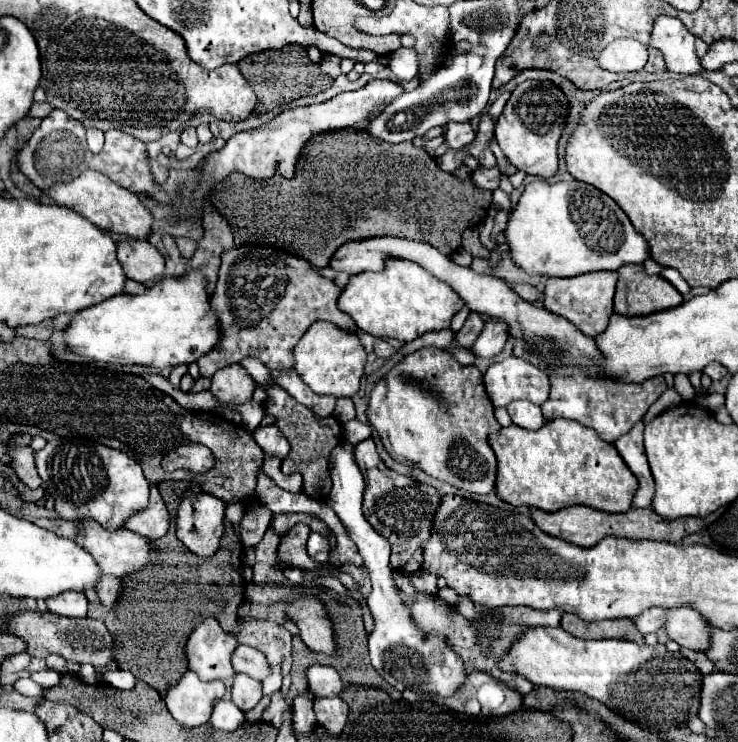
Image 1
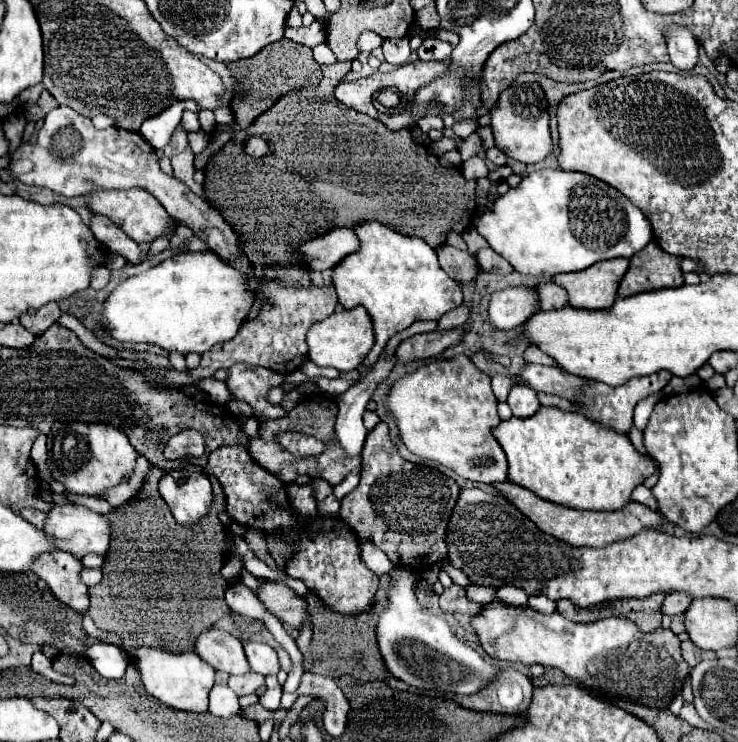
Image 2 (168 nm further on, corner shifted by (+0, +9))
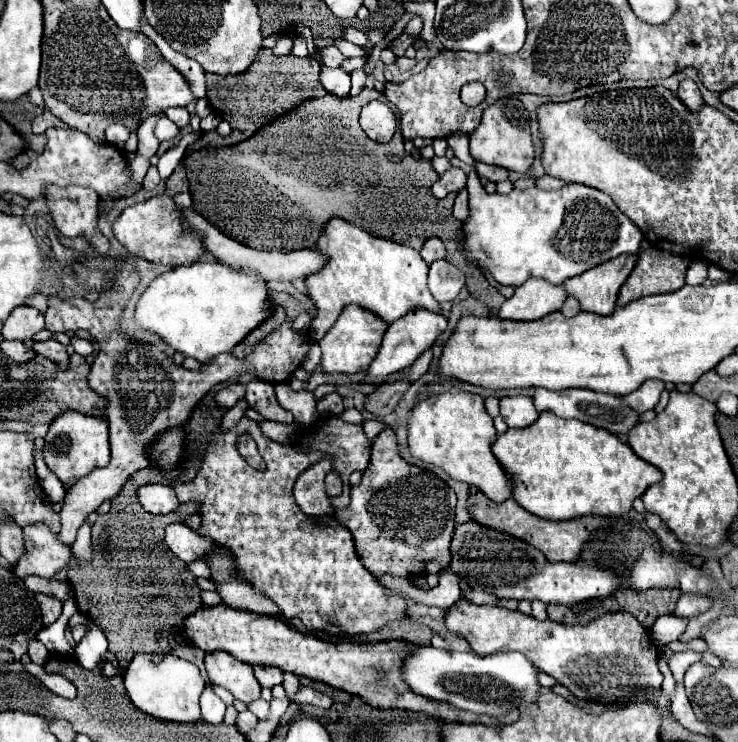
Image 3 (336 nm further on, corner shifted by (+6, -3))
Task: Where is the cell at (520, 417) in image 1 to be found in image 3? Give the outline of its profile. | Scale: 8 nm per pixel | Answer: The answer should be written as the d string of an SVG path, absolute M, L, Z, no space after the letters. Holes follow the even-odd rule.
M511 396L501 398L501 416L509 428L525 428L539 418L539 412L535 410L531 398Z

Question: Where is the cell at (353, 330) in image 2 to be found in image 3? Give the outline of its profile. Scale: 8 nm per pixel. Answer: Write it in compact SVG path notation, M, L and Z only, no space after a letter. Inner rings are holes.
M349 306L339 316L339 320L329 328L329 332L319 340L321 348L321 368L327 374L359 374L369 368L373 356L377 354L377 348L381 346L381 336L385 334L387 324L381 324L371 312L365 312L363 308Z

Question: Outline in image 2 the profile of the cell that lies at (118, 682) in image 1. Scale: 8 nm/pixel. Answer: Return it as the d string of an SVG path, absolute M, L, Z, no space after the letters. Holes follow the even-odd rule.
M105 642L91 644L85 656L101 676L115 678L115 680L125 674L125 668L129 664L129 658L121 648L117 648L115 644L105 644Z

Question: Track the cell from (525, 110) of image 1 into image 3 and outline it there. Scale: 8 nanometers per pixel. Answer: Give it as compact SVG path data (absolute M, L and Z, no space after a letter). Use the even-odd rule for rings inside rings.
M515 96L499 98L491 106L487 106L483 112L483 120L481 120L479 128L469 138L471 138L471 156L475 158L475 162L495 164L495 166L501 166L505 170L525 174L525 172L529 172L529 168L535 160L529 116L527 116L523 102Z

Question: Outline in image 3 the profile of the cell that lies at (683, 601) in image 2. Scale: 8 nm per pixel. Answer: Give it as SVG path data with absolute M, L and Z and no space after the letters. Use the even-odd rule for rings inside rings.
M681 596L673 614L679 618L693 618L705 610L709 610L713 600L705 600L705 596Z

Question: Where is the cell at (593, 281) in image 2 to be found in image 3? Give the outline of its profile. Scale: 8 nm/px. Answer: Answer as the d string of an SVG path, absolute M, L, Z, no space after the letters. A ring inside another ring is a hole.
M621 256L621 260L609 260L609 264L599 264L581 276L563 282L567 296L579 300L581 310L593 314L611 314L615 308L617 292L627 280L635 266L637 256Z

